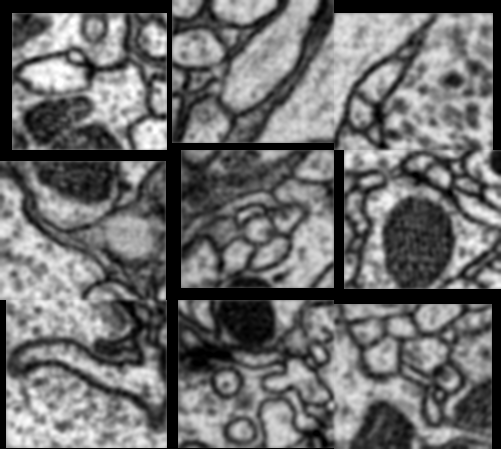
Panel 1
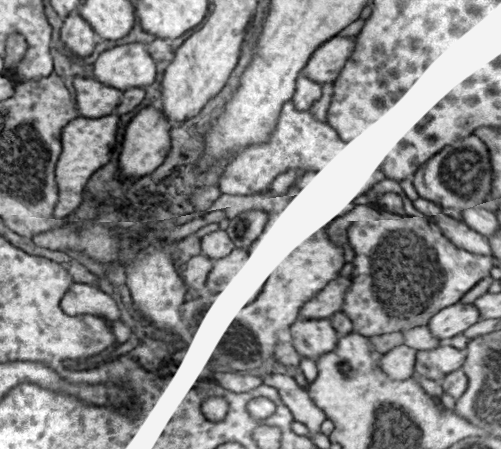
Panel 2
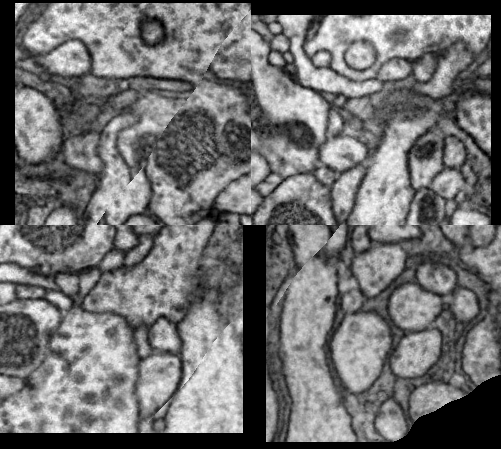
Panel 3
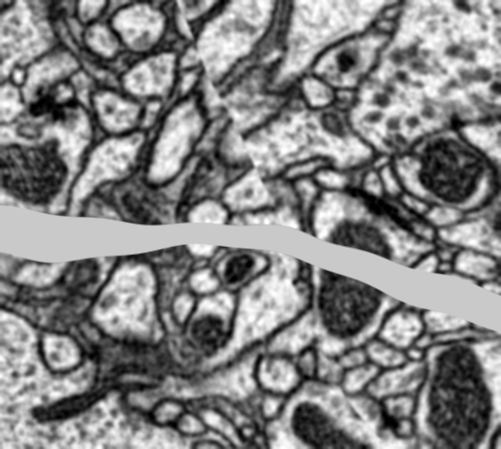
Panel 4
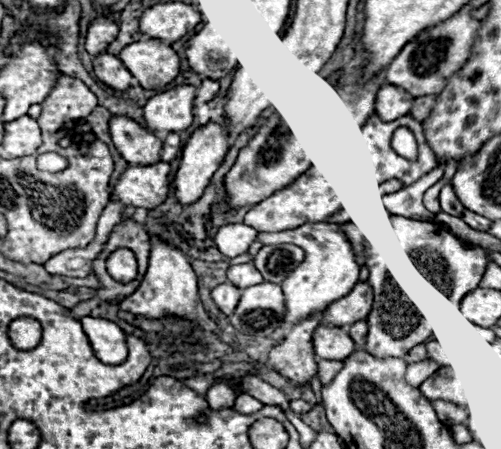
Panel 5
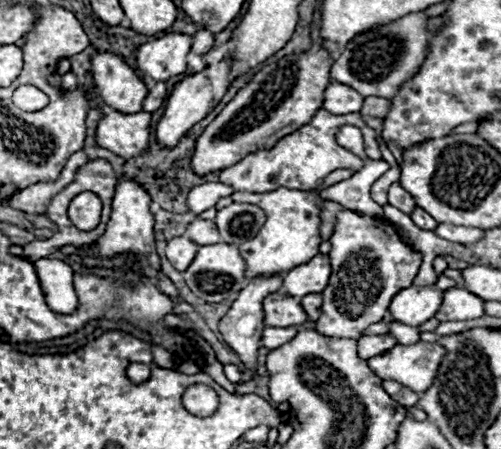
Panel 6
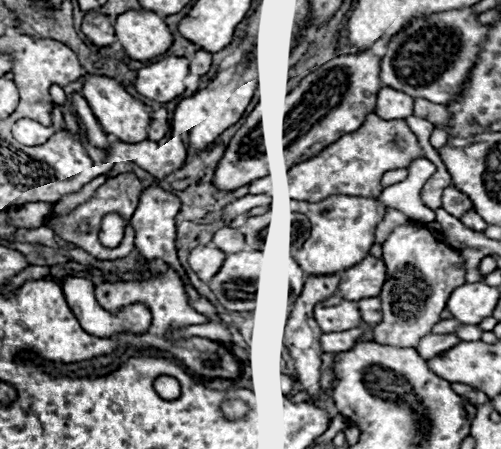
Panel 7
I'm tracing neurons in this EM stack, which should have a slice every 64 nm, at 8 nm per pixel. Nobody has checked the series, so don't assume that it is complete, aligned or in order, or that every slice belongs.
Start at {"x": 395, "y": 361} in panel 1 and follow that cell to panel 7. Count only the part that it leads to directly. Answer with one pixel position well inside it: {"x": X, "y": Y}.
{"x": 434, "y": 344}

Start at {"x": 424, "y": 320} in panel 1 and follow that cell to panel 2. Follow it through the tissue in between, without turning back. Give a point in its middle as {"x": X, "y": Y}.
{"x": 453, "y": 321}

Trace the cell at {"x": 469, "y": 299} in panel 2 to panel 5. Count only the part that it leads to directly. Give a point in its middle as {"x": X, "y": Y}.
{"x": 495, "y": 277}

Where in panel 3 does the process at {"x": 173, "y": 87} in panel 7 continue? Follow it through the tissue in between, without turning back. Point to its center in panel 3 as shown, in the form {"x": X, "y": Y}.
{"x": 374, "y": 268}

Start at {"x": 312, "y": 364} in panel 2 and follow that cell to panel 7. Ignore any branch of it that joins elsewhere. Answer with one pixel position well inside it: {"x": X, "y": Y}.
{"x": 332, "y": 342}

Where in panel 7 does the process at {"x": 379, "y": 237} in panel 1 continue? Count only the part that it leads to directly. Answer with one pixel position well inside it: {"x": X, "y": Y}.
{"x": 421, "y": 270}

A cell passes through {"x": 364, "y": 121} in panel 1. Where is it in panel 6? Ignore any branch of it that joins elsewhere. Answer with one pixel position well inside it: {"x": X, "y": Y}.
{"x": 340, "y": 100}

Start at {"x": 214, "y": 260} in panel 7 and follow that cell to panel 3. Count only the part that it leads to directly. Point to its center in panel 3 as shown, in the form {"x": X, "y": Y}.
{"x": 454, "y": 157}

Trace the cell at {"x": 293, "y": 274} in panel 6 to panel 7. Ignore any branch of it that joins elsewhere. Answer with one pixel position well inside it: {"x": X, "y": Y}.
{"x": 368, "y": 279}

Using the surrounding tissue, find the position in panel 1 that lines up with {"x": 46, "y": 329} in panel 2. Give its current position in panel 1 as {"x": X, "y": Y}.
{"x": 78, "y": 307}

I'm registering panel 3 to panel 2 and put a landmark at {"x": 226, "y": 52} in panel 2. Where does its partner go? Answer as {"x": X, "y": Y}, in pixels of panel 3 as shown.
{"x": 295, "y": 323}

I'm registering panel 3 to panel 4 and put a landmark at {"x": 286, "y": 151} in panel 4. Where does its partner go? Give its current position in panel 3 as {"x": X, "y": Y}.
{"x": 159, "y": 266}

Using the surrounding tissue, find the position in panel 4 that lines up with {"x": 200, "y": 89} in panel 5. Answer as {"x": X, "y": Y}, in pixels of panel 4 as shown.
{"x": 189, "y": 53}

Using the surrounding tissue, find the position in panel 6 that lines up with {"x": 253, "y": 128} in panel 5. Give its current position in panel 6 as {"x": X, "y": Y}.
{"x": 241, "y": 84}

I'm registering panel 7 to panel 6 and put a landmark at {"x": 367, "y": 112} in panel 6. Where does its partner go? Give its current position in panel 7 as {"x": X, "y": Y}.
{"x": 412, "y": 115}

